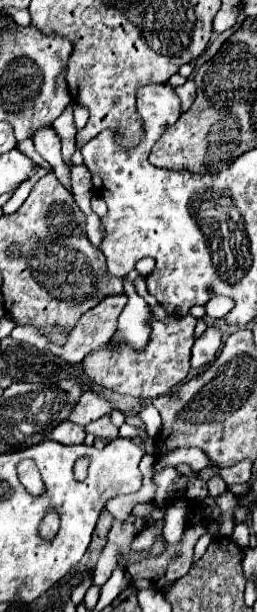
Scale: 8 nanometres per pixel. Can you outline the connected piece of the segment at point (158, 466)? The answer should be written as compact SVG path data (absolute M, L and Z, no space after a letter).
M177 447L177 449L167 451L163 457L159 457L153 463L153 475L161 473L165 467L175 467L179 463L187 463L195 471L211 467L211 461L209 461L209 457L205 455L203 449L197 449L197 447Z

